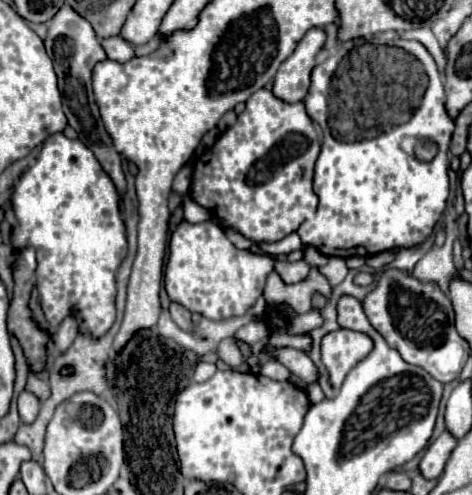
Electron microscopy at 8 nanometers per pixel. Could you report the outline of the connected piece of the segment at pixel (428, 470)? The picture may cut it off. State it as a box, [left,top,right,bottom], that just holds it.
[420,430,456,478]

